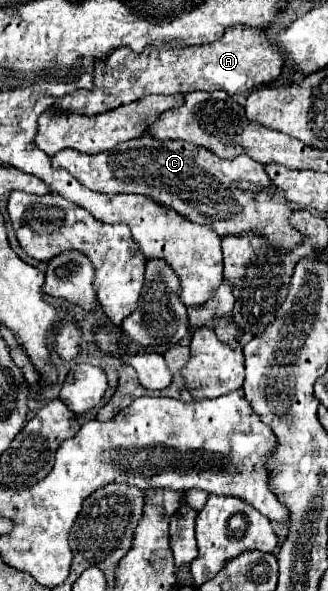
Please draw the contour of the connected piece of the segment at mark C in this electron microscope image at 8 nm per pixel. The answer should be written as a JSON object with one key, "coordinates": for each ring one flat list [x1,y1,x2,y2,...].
{"coordinates":[[152,135,124,141,100,155,76,153,76,149,62,149,50,157,54,169,66,169,82,185,96,193,142,193,150,195,158,205,178,211,194,223,210,225,220,237,242,235,246,231,264,235,280,249,292,251,304,237,290,227,288,217,292,209,280,193,242,193,236,181,250,181,268,185,268,175,260,163,248,155,232,161,216,157,200,145,188,141,160,141]]}

